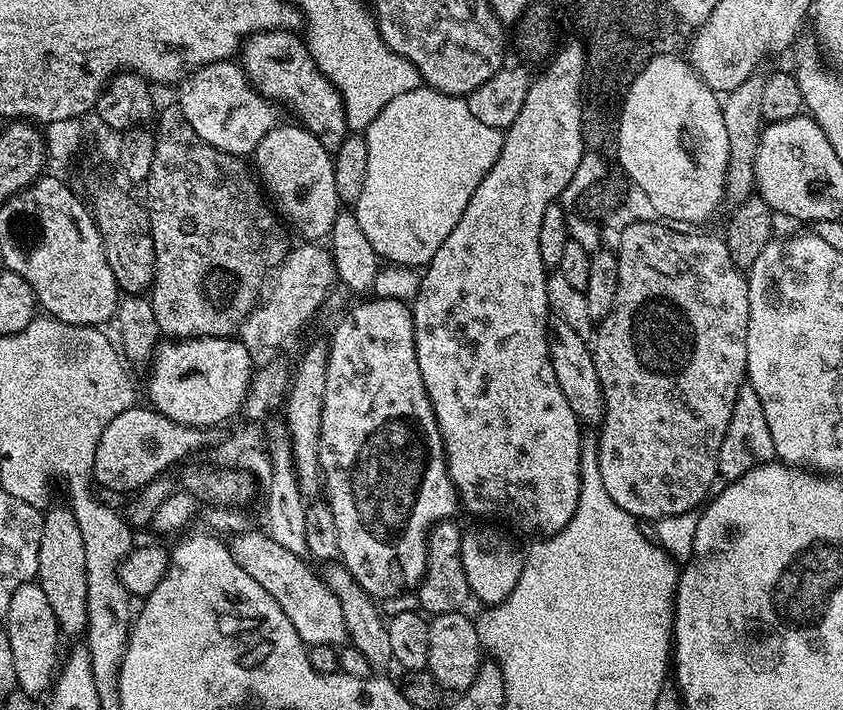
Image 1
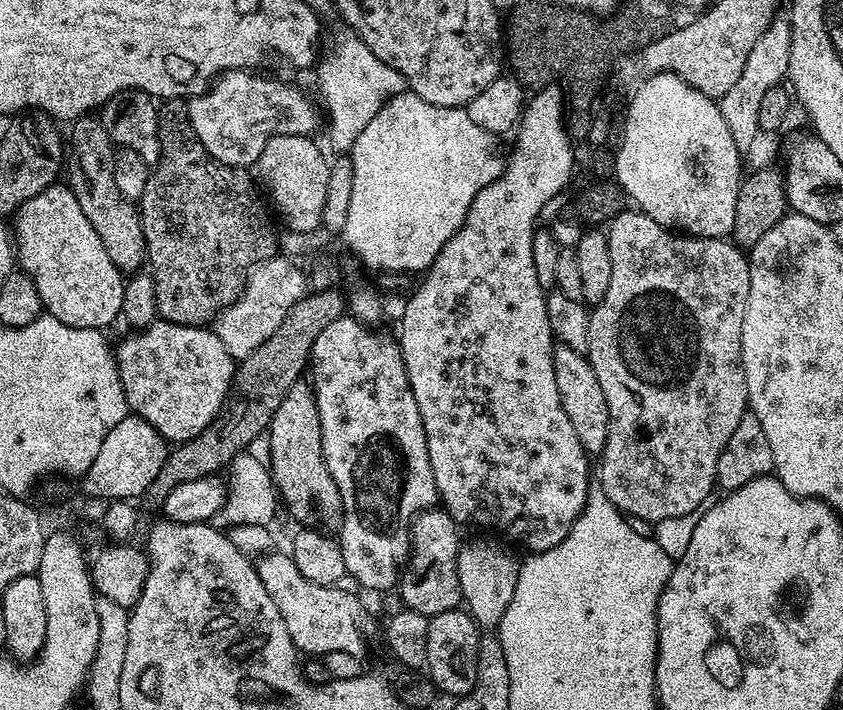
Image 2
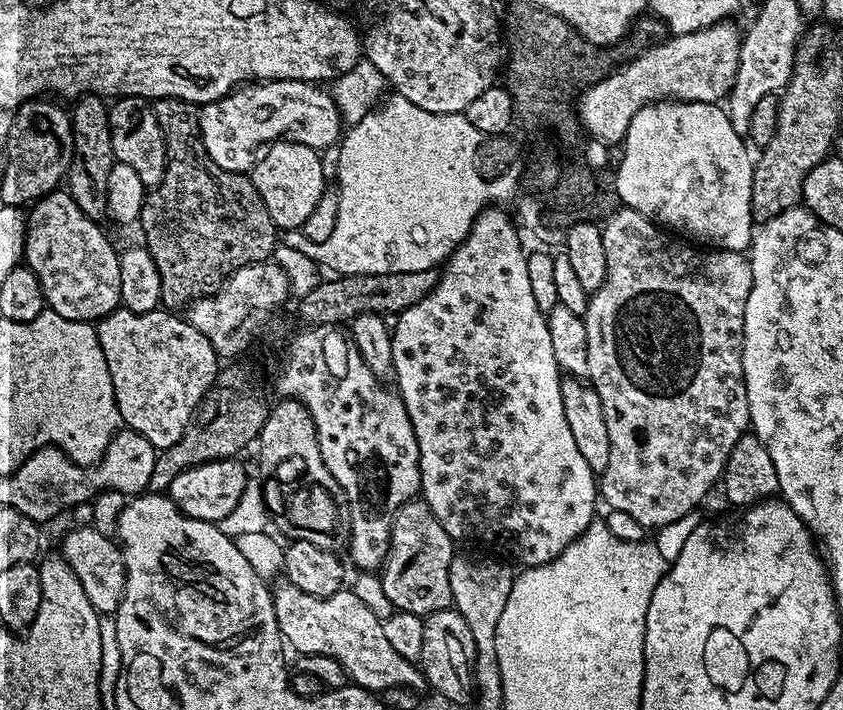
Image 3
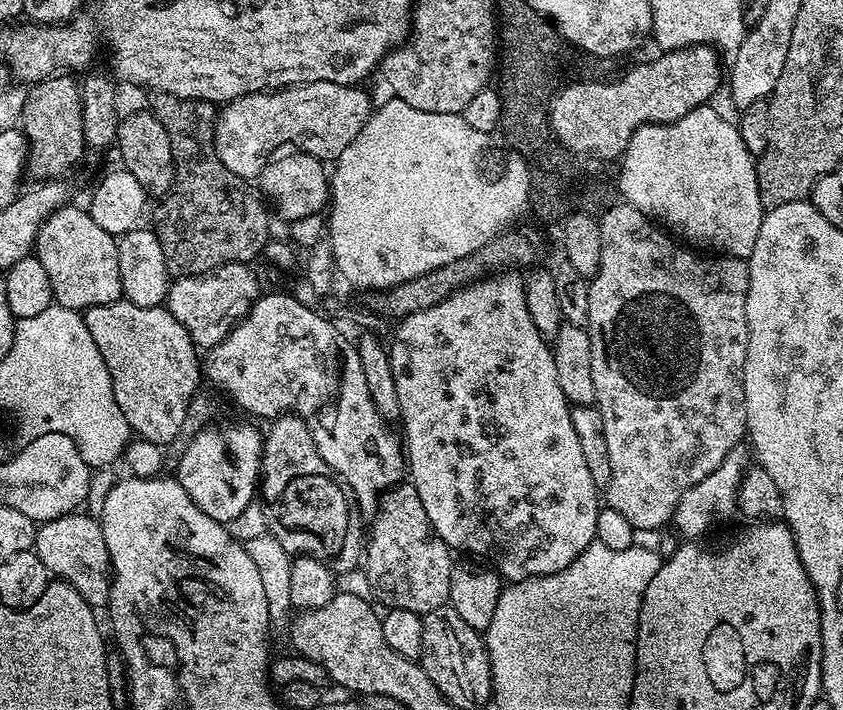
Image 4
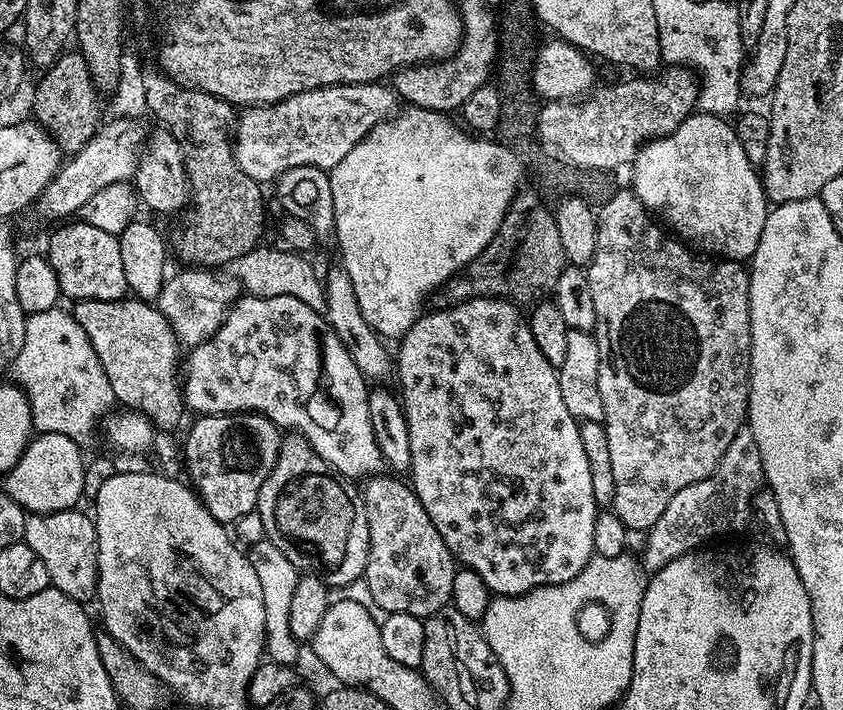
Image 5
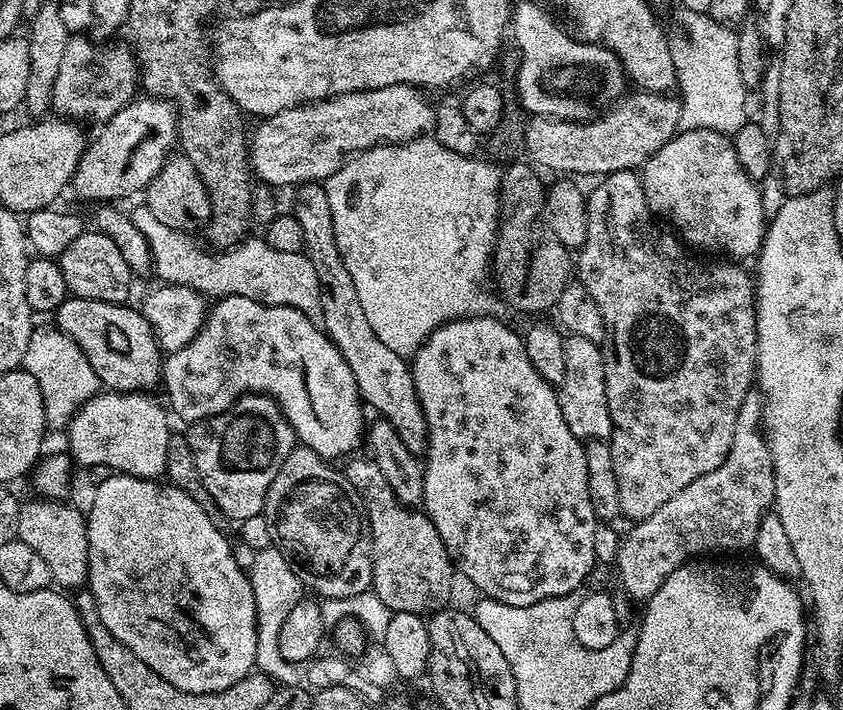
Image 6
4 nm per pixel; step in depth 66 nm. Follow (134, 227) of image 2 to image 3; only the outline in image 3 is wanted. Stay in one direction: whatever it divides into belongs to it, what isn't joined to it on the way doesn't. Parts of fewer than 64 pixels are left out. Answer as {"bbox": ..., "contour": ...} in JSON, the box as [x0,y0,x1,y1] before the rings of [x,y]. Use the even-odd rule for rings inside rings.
{"bbox":[66,94,116,221],"contour":[[[85,94],[71,105],[72,133],[74,134],[74,154],[68,167],[66,191],[78,202],[80,209],[94,221],[103,221],[108,212],[107,183],[111,168],[116,164],[114,146],[110,142],[109,105],[105,97]]]}

